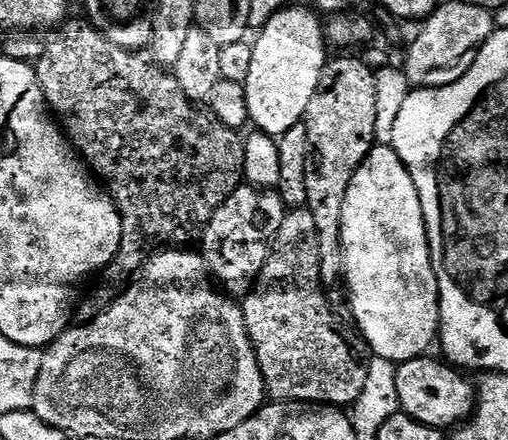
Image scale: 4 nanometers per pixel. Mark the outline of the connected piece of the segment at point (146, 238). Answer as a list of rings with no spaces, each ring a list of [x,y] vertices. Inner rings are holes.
[[[80,20],[80,22],[71,21],[64,21],[50,35],[52,38],[49,40],[46,39],[43,47],[43,55],[34,63],[35,75],[41,84],[41,92],[45,96],[52,115],[57,119],[63,133],[67,135],[68,142],[79,151],[79,157],[87,163],[91,173],[102,183],[107,193],[115,201],[115,207],[121,216],[121,224],[124,226],[121,232],[119,251],[115,253],[115,258],[107,265],[107,269],[102,271],[101,277],[98,279],[98,281],[100,280],[99,287],[84,302],[82,299],[78,303],[78,321],[86,324],[105,313],[123,295],[125,287],[142,271],[143,267],[147,264],[147,259],[152,254],[164,248],[187,248],[192,245],[190,242],[198,243],[202,239],[203,229],[209,224],[209,220],[213,220],[217,208],[221,208],[221,204],[225,204],[225,200],[229,200],[229,196],[233,196],[236,188],[244,185],[245,138],[240,131],[233,128],[225,128],[225,124],[221,124],[221,120],[217,120],[217,116],[212,114],[210,109],[191,102],[189,96],[185,96],[185,92],[181,92],[181,84],[177,84],[174,73],[170,69],[160,66],[151,57],[150,53],[126,50],[117,44],[113,44],[113,40],[109,40],[104,34],[97,32],[97,28],[86,20]],[[131,226],[139,226],[139,234]]]

